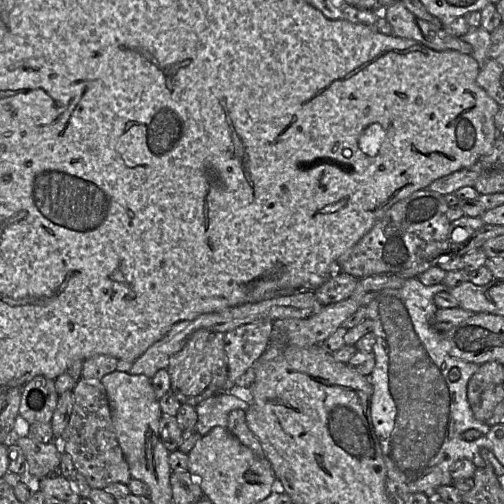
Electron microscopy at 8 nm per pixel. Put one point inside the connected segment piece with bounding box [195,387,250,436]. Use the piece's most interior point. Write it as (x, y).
(214, 411)

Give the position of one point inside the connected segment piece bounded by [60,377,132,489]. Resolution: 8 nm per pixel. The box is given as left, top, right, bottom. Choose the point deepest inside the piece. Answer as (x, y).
(89, 438)

